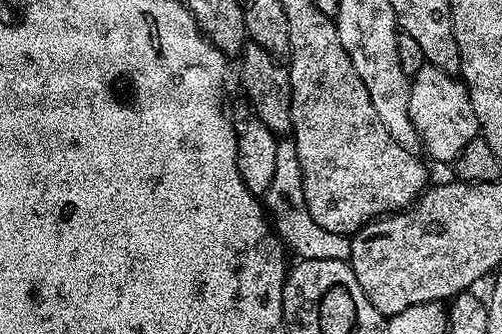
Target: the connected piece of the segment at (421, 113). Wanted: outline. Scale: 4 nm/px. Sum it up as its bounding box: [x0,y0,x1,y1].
[410,64,480,163]

